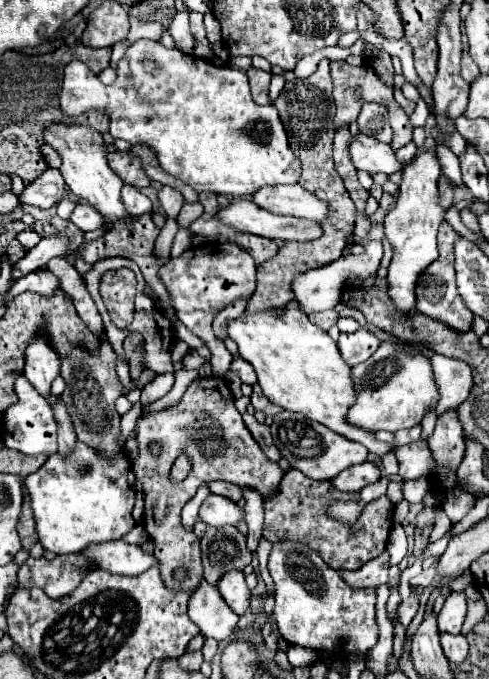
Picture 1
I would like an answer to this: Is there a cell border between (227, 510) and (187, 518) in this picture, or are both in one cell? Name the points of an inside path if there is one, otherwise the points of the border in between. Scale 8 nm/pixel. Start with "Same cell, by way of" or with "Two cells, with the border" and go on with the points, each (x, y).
Two cells, with the border (199, 517), (200, 506), (202, 505), (202, 502), (204, 502), (204, 500), (211, 493)

